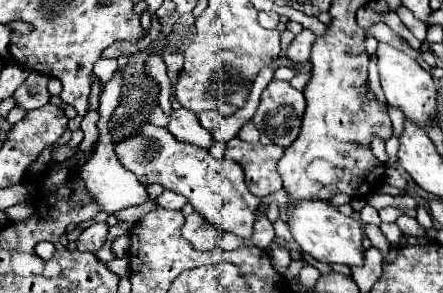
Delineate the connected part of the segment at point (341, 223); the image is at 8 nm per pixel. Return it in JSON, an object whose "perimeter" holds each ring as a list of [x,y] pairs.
{"perimeter":[[[311,200],[299,204],[287,220],[293,238],[303,248],[305,254],[313,256],[323,264],[345,264],[345,266],[363,266],[363,230],[361,224],[343,216],[331,202],[327,200]]]}

